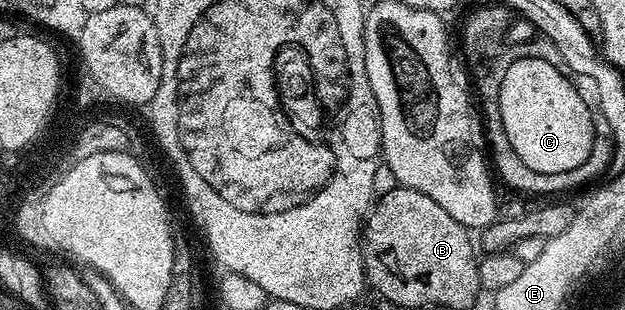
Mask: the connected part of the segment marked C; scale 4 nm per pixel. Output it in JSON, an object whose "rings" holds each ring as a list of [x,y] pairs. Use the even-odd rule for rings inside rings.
{"rings":[[[538,54],[522,56],[505,70],[499,95],[501,122],[513,150],[517,150],[517,158],[521,158],[529,170],[541,174],[577,170],[577,166],[589,158],[595,141],[596,117],[592,105],[583,101],[582,94],[575,89],[576,81],[555,64],[542,60]]]}

